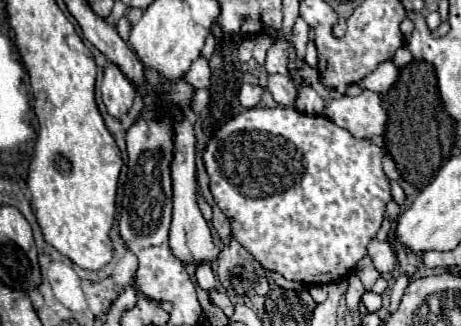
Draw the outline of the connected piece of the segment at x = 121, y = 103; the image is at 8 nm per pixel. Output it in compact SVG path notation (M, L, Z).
M109 63L101 81L101 97L107 113L115 119L123 119L135 101L135 87L115 65Z

